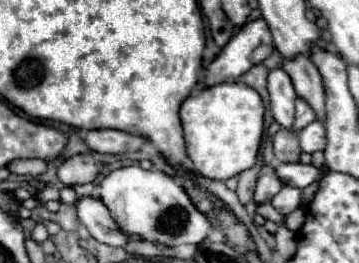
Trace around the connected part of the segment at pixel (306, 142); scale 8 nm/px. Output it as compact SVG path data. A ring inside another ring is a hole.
M312 122L308 124L304 130L298 132L298 140L304 152L316 152L316 150L324 150L326 146L326 128L320 122Z

